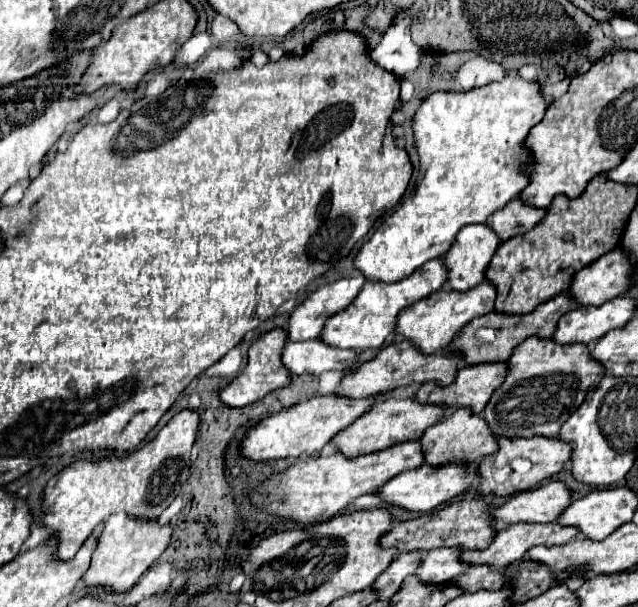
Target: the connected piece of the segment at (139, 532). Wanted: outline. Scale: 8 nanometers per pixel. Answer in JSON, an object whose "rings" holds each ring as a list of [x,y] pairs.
{"rings":[[[114,513],[110,519],[104,523],[98,547],[92,555],[90,569],[82,577],[82,581],[92,587],[92,585],[104,585],[112,587],[114,591],[126,591],[130,589],[150,567],[152,563],[166,551],[172,539],[172,525],[164,523],[160,525],[158,519],[152,521],[142,521],[136,517],[126,517],[124,513]]]}

